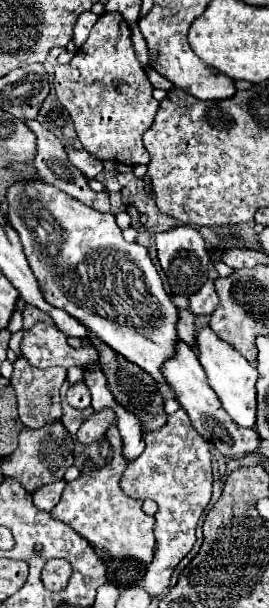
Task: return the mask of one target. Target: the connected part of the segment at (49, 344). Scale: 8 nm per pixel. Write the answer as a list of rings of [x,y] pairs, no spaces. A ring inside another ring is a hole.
[[[38,322],[34,328],[26,330],[22,338],[22,356],[28,358],[32,366],[48,368],[48,366],[98,366],[98,352],[94,346],[84,342],[84,346],[72,348],[68,338],[60,334],[52,324]]]

